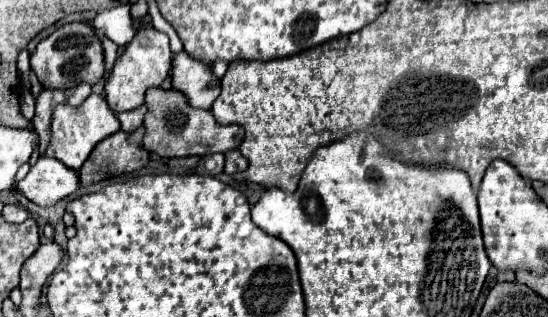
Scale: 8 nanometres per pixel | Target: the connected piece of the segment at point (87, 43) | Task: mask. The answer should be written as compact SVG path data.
M84 22L64 24L36 46L30 58L30 66L36 72L40 84L50 90L74 88L76 84L82 82L96 84L104 76L104 48L90 24Z

